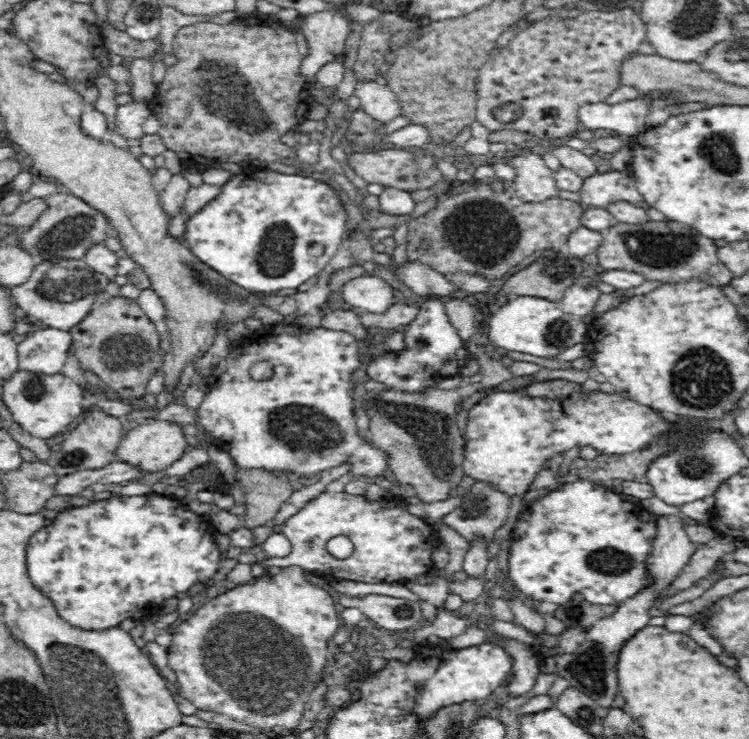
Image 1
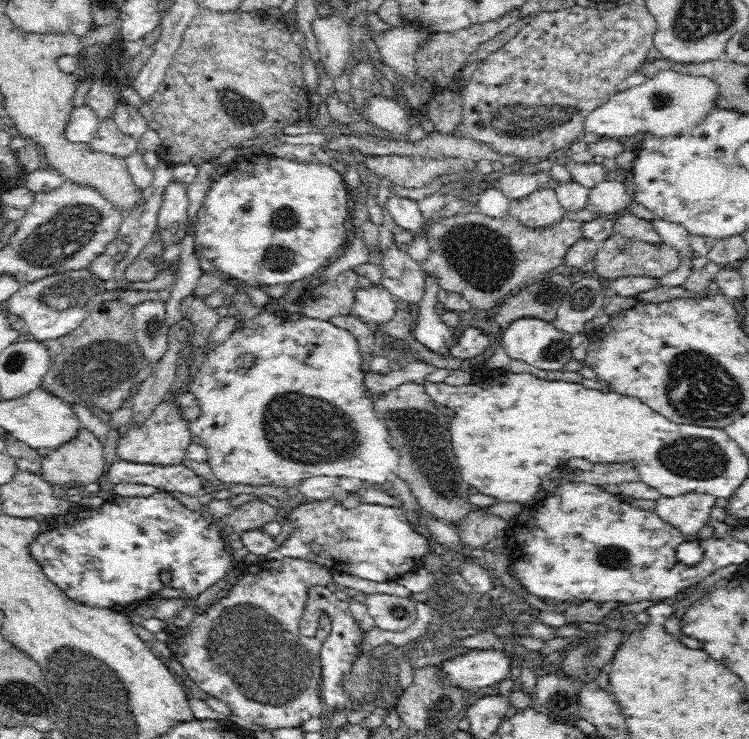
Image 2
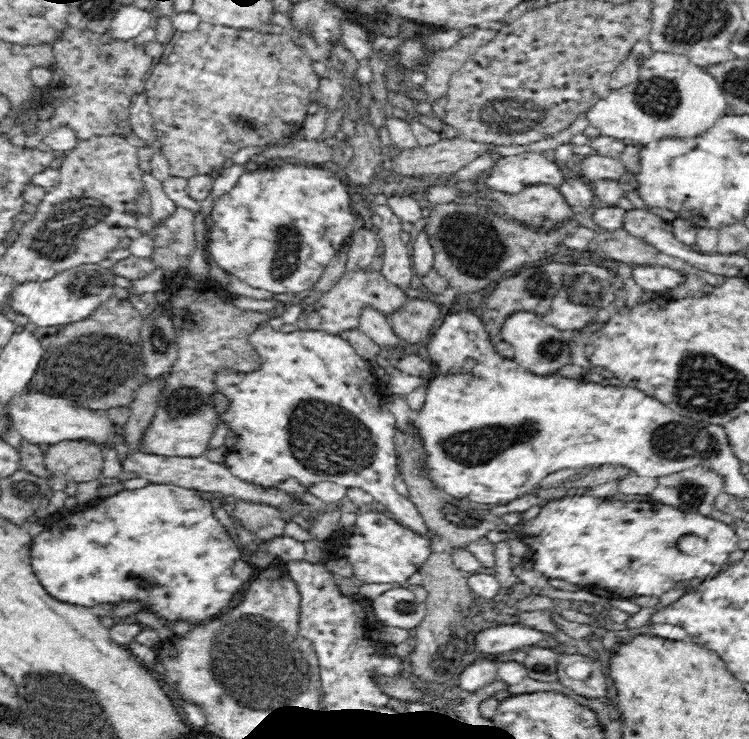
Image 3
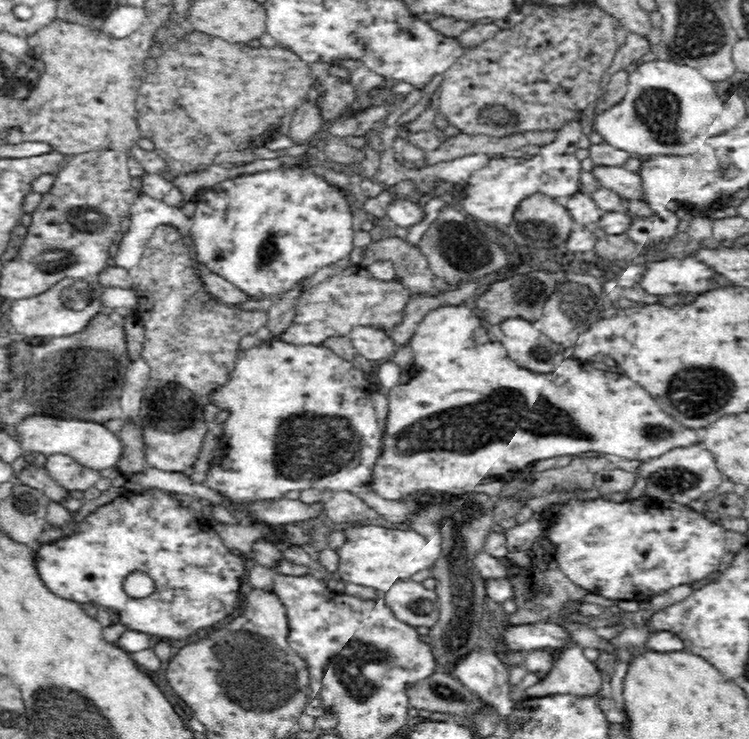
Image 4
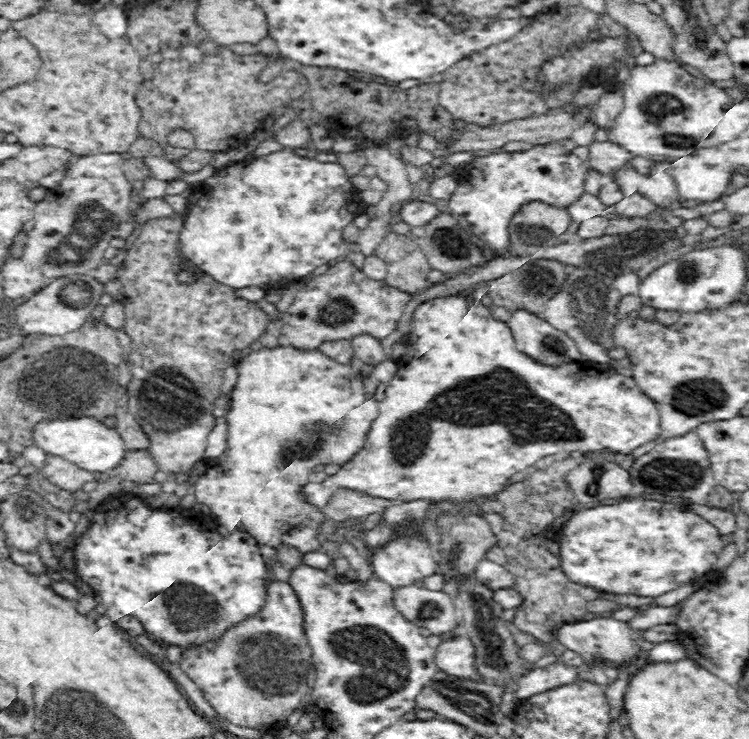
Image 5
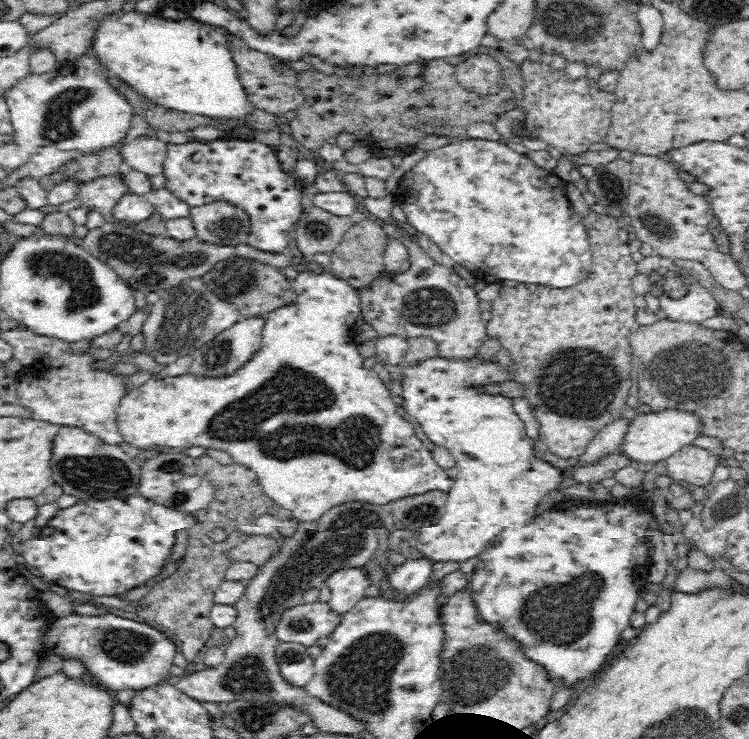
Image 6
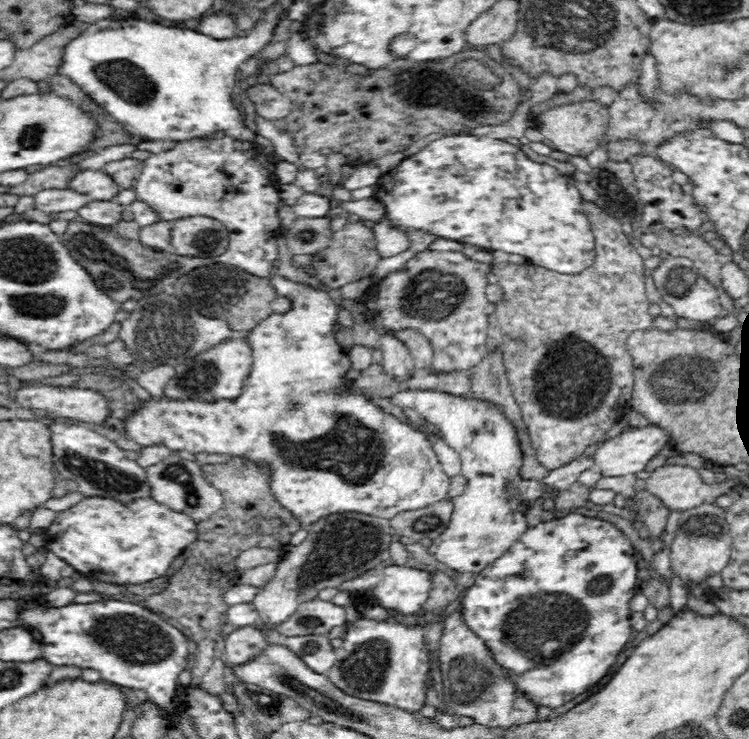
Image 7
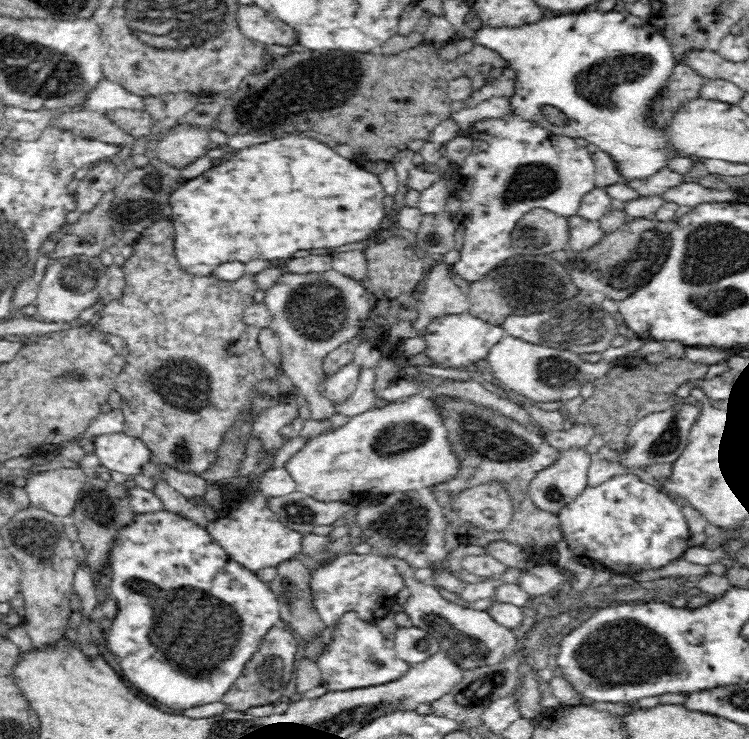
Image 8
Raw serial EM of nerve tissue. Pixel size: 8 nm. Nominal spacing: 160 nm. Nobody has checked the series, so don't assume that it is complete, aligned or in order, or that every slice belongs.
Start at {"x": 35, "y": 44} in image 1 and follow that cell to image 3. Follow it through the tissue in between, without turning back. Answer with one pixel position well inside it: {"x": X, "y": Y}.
{"x": 23, "y": 14}

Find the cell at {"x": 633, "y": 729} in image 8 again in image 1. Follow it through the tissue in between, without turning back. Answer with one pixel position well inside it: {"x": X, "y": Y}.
{"x": 701, "y": 722}

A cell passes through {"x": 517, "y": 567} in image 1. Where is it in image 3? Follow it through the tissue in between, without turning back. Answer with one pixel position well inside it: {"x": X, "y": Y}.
{"x": 625, "y": 550}

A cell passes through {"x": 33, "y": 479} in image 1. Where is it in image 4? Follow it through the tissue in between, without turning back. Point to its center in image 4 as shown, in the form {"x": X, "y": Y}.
{"x": 22, "y": 516}

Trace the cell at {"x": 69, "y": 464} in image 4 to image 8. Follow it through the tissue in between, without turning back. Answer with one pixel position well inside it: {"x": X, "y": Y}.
{"x": 57, "y": 493}

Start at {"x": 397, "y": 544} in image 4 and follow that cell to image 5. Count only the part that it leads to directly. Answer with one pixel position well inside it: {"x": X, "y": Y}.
{"x": 409, "y": 560}

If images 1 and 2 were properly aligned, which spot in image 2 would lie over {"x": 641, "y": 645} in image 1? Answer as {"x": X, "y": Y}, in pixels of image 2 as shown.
{"x": 639, "y": 641}

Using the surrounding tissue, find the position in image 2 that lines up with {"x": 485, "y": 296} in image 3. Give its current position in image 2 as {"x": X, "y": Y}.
{"x": 490, "y": 310}

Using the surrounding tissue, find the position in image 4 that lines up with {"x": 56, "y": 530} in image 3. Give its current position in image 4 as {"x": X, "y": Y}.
{"x": 61, "y": 537}

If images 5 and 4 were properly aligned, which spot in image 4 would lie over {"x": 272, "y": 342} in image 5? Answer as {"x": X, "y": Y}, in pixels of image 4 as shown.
{"x": 273, "y": 345}

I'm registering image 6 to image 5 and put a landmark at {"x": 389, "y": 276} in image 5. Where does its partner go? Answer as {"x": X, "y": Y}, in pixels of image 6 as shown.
{"x": 370, "y": 266}

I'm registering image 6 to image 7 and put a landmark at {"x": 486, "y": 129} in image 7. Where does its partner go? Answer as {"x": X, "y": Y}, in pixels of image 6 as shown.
{"x": 496, "y": 133}

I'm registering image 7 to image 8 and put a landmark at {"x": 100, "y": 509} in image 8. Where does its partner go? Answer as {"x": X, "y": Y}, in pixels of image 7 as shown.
{"x": 641, "y": 513}

